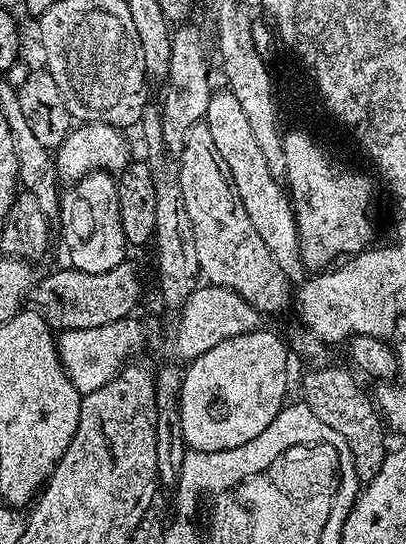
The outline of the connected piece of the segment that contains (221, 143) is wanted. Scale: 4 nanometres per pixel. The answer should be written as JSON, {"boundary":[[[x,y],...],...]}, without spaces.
{"boundary":[[[221,88],[219,91],[216,89],[210,93],[204,123],[208,126],[223,162],[226,162],[228,170],[231,171],[235,188],[243,199],[243,208],[247,211],[251,226],[255,227],[259,238],[267,244],[271,258],[278,263],[279,270],[282,270],[289,282],[295,286],[304,283],[307,269],[302,262],[301,241],[298,238],[297,218],[292,199],[282,183],[276,180],[268,169],[267,158],[256,143],[255,134],[248,124],[244,109],[227,88]]]}

